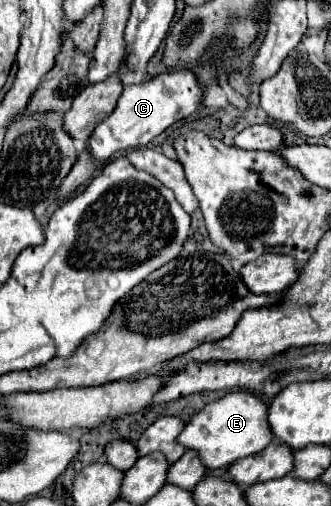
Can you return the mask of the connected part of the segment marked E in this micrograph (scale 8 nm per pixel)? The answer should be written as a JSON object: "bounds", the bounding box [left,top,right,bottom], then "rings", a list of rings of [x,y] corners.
{"bounds":[178,392,272,470],"rings":[[[228,392],[220,400],[214,400],[204,406],[192,420],[188,420],[178,436],[178,442],[190,450],[198,450],[200,460],[208,470],[224,468],[240,458],[262,452],[270,444],[272,436],[270,426],[266,424],[266,408],[268,404],[252,392]]]}

